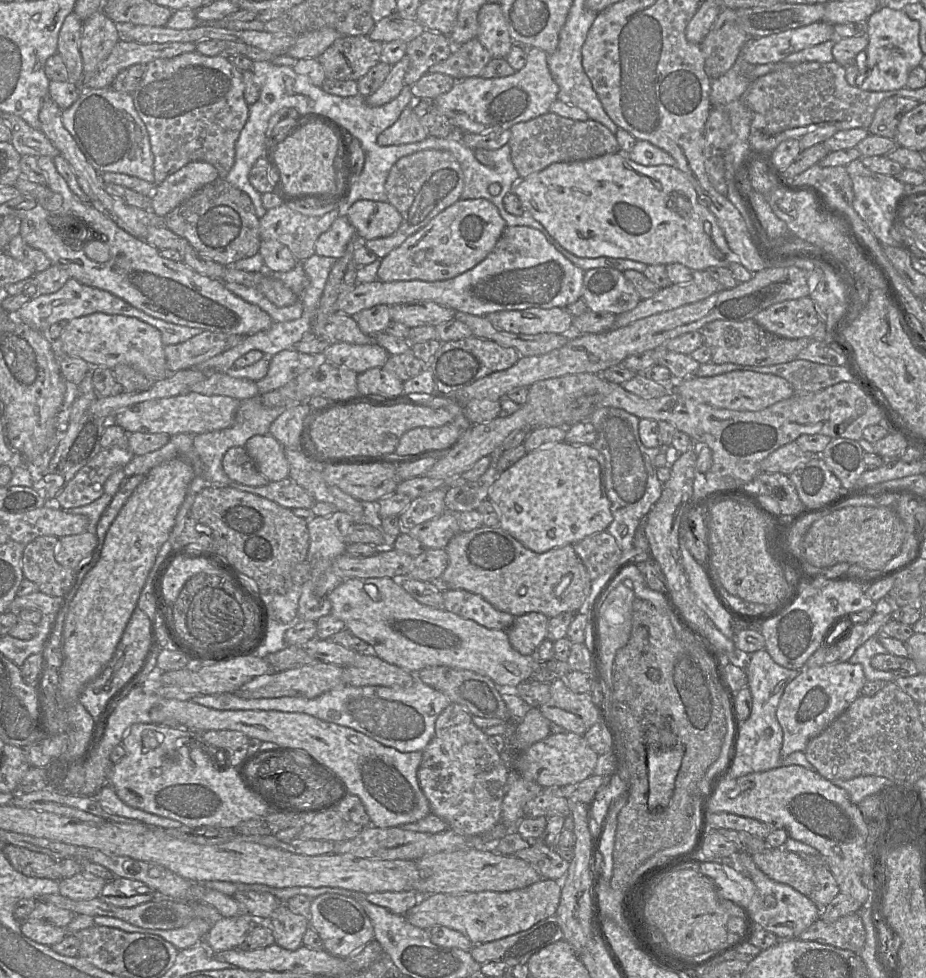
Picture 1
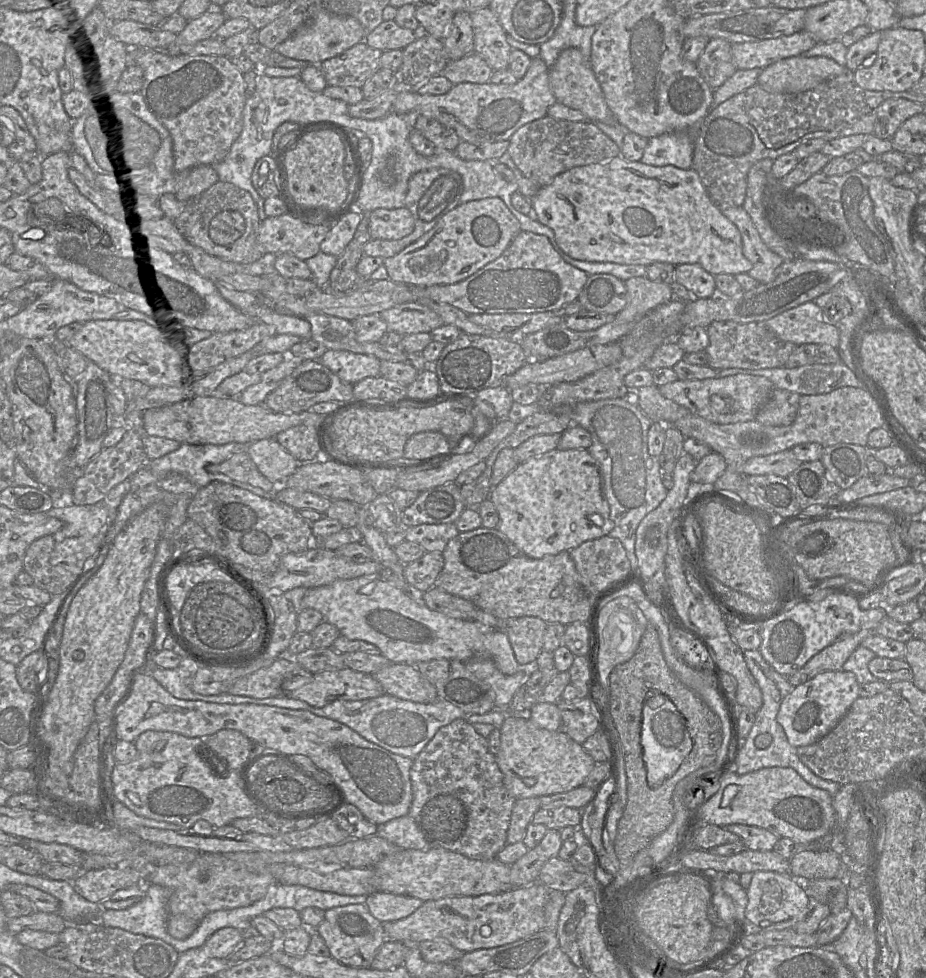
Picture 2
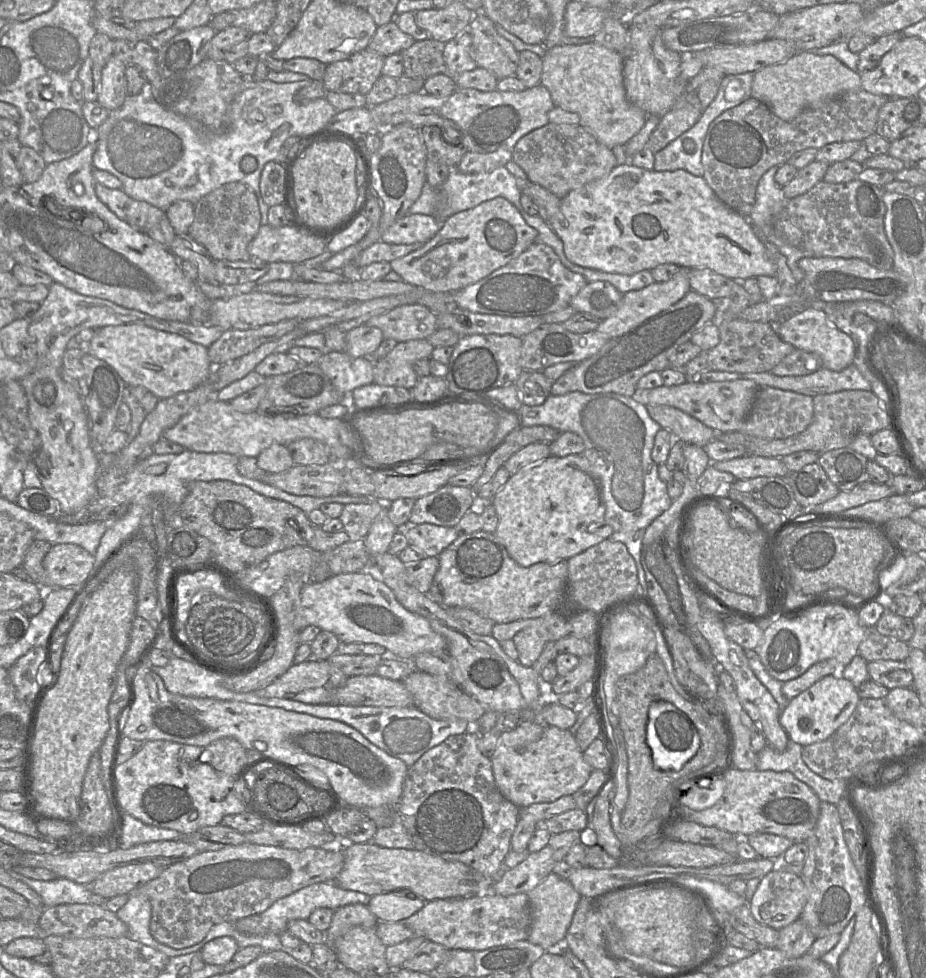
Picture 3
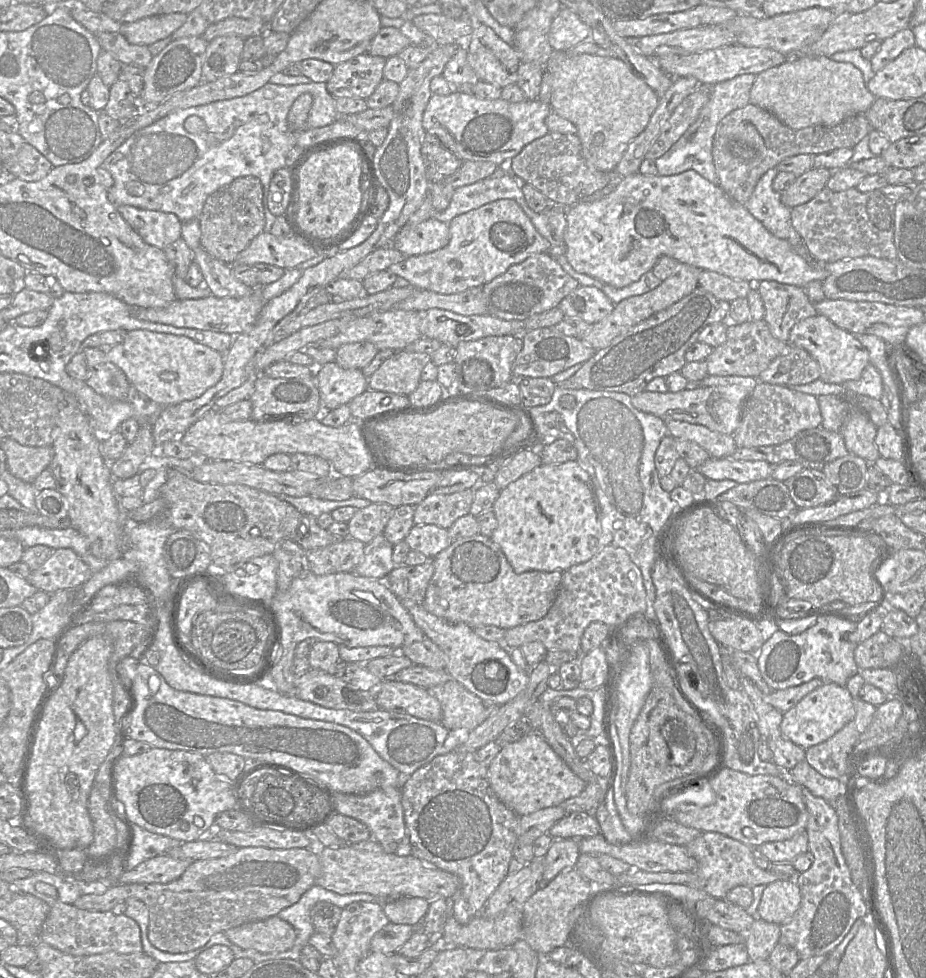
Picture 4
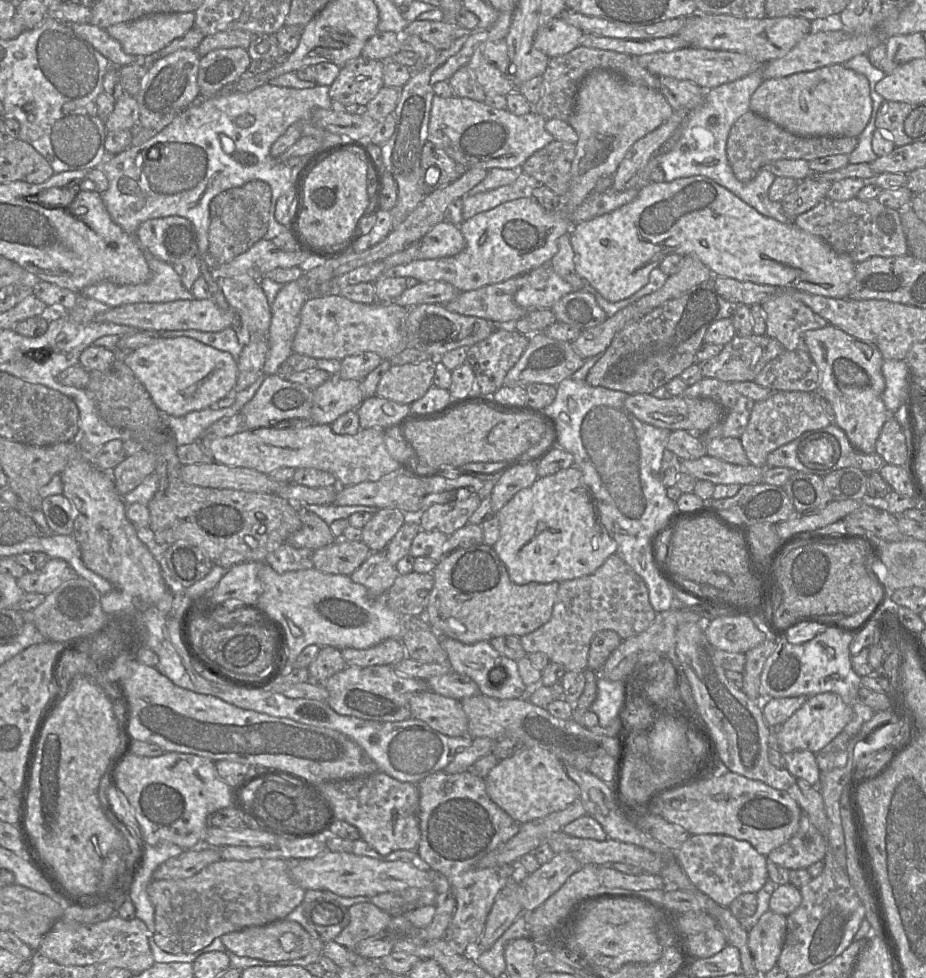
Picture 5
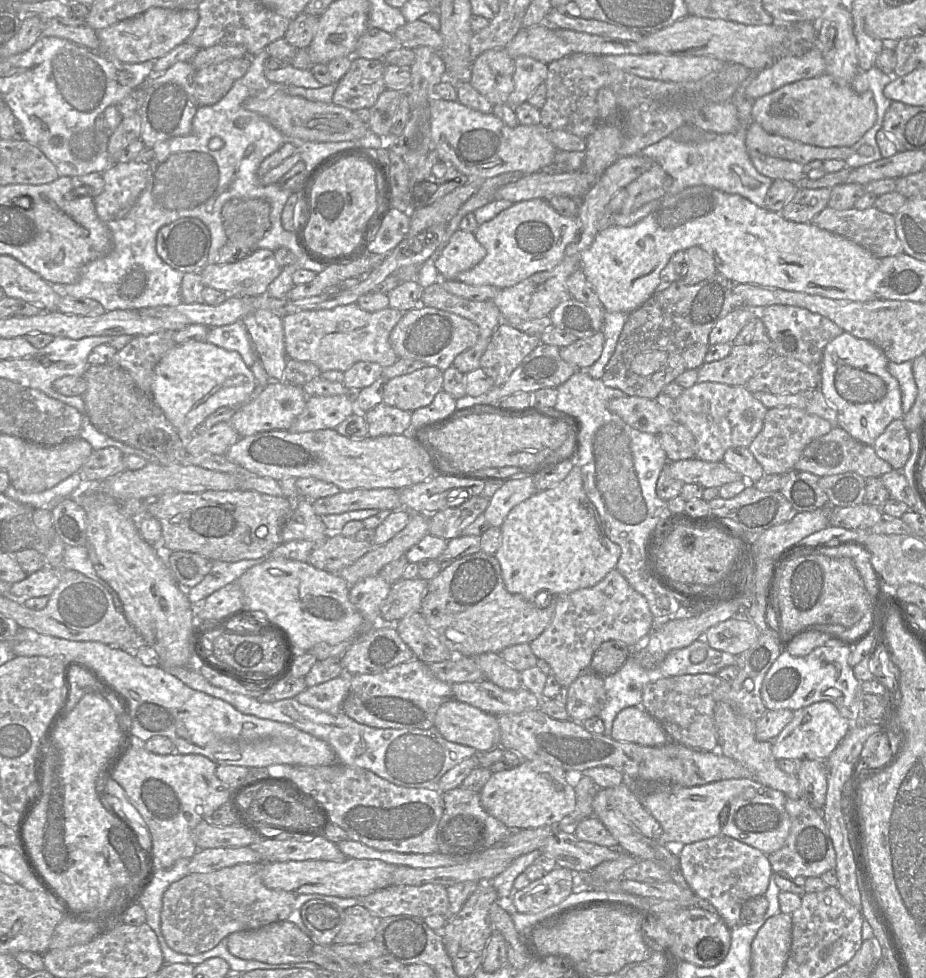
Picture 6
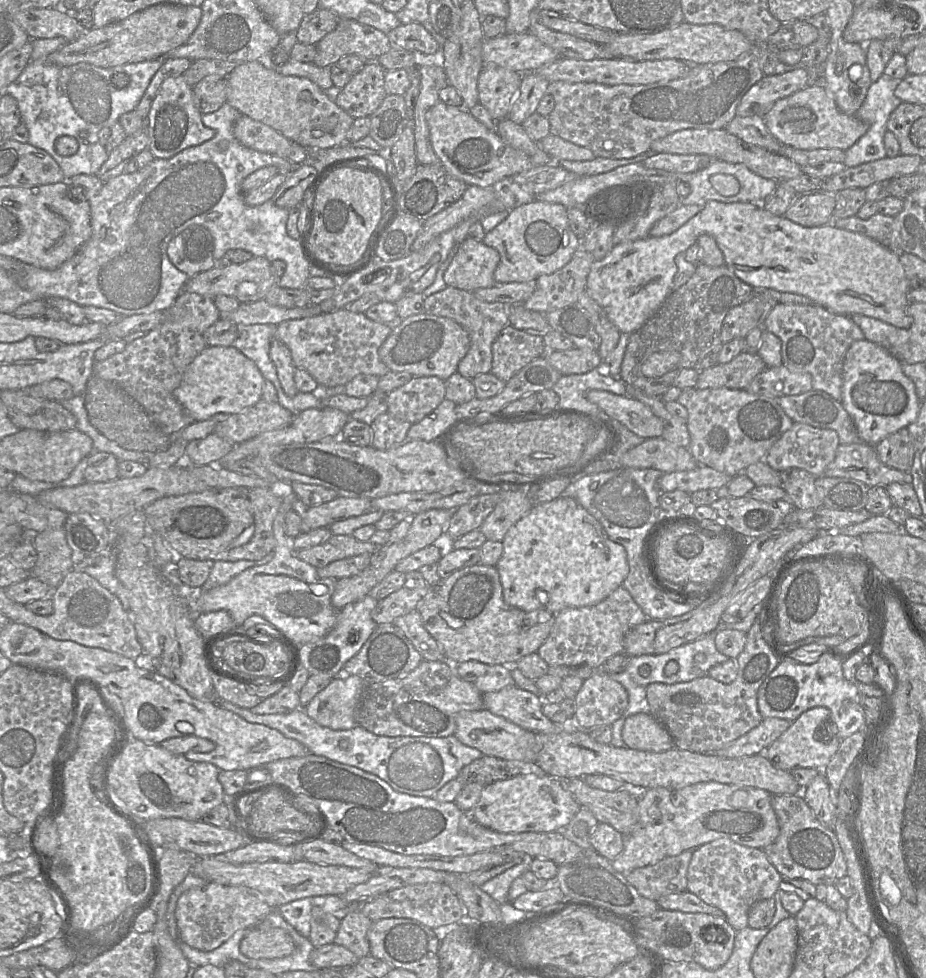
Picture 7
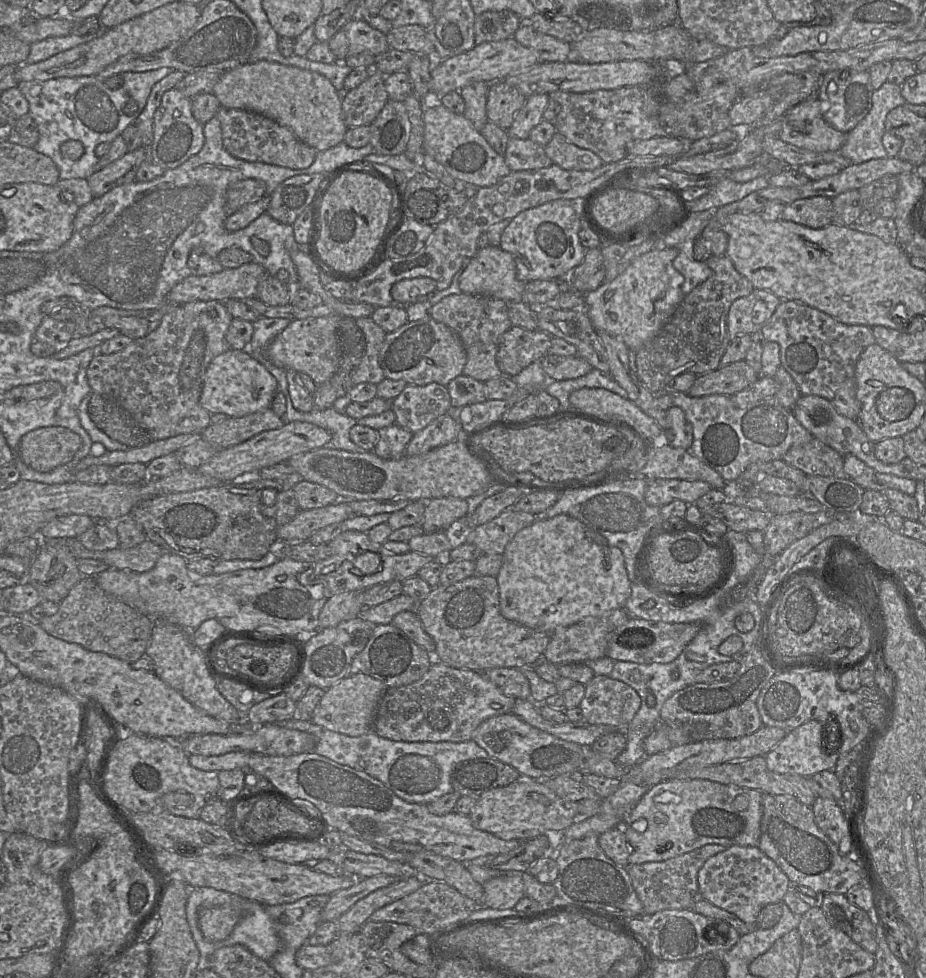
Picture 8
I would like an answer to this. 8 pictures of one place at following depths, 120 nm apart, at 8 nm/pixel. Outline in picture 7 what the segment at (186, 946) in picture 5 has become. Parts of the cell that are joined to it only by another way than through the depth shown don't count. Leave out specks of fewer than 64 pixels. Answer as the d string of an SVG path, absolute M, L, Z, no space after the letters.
M207 882L206 886L191 888L179 897L175 918L181 939L196 950L209 952L220 947L236 931L256 926L272 910L260 895L248 887Z

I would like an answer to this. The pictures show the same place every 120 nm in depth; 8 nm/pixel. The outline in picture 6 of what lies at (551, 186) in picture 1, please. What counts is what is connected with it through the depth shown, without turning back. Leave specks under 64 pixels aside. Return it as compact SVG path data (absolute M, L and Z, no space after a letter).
M705 185L666 194L646 217L632 226L610 225L601 229L591 246L582 251L581 269L607 312L631 313L656 292L660 273L672 256L693 246L708 252L714 258L718 273L732 282L860 302L876 299L880 286L880 261L860 245L812 223L789 221L781 213L758 207L741 195Z

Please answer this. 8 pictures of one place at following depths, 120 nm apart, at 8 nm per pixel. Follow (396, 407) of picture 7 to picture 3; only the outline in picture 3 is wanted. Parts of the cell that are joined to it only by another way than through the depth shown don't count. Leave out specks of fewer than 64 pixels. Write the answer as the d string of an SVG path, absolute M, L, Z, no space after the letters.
M427 339L399 342L383 358L374 360L374 383L412 389L417 382L413 363L430 359L434 347Z

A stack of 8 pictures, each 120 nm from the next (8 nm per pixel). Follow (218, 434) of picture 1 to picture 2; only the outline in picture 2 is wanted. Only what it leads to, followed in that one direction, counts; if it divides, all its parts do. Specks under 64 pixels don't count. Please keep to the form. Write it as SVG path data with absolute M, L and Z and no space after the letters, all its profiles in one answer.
M231 442L224 445L180 444L179 447L173 452L170 452L160 458L147 461L145 466L148 466L151 469L153 474L159 474L159 475L181 474L185 476L186 478L188 478L193 484L195 484L199 488L205 487L209 485L211 482L222 482L222 483L230 484L230 485L248 490L266 499L273 499L273 493L271 492L266 492L262 490L261 488L254 487L248 483L233 480L229 476L223 473L212 474L206 470L207 465L210 465L210 464L219 465L225 460L227 460L233 454L247 451L247 446L248 445L245 445L242 443L236 443L236 442Z

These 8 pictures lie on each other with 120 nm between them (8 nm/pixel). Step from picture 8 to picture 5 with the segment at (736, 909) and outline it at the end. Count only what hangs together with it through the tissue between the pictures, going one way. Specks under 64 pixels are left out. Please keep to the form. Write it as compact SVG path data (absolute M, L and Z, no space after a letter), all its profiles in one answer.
M722 834L690 835L674 852L681 868L696 888L722 906L728 907L740 894L757 893L768 880L767 857L758 853L749 842L740 841L731 836Z

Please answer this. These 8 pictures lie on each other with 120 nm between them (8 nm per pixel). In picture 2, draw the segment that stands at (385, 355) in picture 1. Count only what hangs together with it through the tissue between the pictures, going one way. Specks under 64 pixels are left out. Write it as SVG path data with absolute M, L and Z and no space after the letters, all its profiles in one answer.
M327 349L320 361L341 380L353 385L367 377L377 377L380 375L381 361L377 357L369 354Z

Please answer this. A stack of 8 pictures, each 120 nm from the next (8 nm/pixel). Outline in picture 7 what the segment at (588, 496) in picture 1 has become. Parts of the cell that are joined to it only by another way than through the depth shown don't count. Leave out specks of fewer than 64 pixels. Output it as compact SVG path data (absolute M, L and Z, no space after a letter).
M560 496L534 505L526 516L509 528L502 544L503 553L496 568L504 602L525 612L541 608L556 617L565 608L594 606L622 586L629 573L624 547L613 542L600 522L571 497Z

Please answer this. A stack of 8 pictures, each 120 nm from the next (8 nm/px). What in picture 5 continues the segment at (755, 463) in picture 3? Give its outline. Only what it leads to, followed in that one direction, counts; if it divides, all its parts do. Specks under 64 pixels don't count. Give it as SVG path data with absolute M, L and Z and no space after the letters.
M704 455L695 460L681 460L681 472L706 480L714 485L763 483L764 469L755 465L747 466L728 463L716 457Z

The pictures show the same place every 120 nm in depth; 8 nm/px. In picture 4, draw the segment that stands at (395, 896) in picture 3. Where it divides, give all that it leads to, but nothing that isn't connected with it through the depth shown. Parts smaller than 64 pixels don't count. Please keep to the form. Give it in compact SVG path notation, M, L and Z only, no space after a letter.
M398 897L383 903L382 909L393 924L417 925L426 915L430 901L419 897Z

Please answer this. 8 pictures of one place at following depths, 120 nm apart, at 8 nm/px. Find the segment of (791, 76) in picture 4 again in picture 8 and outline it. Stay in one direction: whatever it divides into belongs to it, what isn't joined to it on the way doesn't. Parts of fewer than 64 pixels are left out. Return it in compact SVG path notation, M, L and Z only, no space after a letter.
M816 96L790 109L781 121L782 129L779 135L781 140L814 152L839 151L847 138L847 133L835 129L825 120L822 102Z

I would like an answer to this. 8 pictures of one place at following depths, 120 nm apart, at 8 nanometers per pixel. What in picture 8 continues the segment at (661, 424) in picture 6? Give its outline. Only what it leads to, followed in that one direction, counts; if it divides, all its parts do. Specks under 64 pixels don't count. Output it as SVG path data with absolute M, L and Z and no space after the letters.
M581 388L569 396L573 410L604 418L623 420L646 438L661 439L662 429L657 422L628 398L603 388Z

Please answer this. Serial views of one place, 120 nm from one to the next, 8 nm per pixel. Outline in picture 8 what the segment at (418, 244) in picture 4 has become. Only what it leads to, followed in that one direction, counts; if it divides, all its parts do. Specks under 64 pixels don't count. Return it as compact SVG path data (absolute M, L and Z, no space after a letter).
M488 245L478 249L462 271L459 287L463 293L489 296L506 302L521 302L526 282L517 278L516 264L511 253L499 246Z

